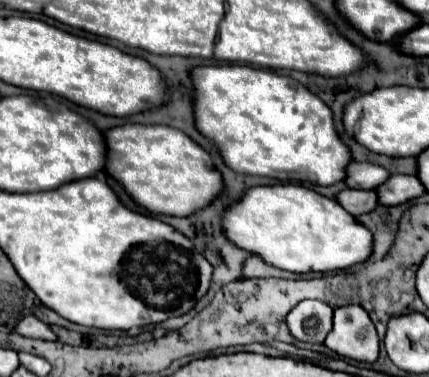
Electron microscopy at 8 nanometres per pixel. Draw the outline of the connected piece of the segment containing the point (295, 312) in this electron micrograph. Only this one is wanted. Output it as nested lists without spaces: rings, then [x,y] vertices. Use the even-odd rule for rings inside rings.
[[[303,300],[287,314],[287,326],[293,338],[321,344],[331,330],[333,310],[321,300]]]

